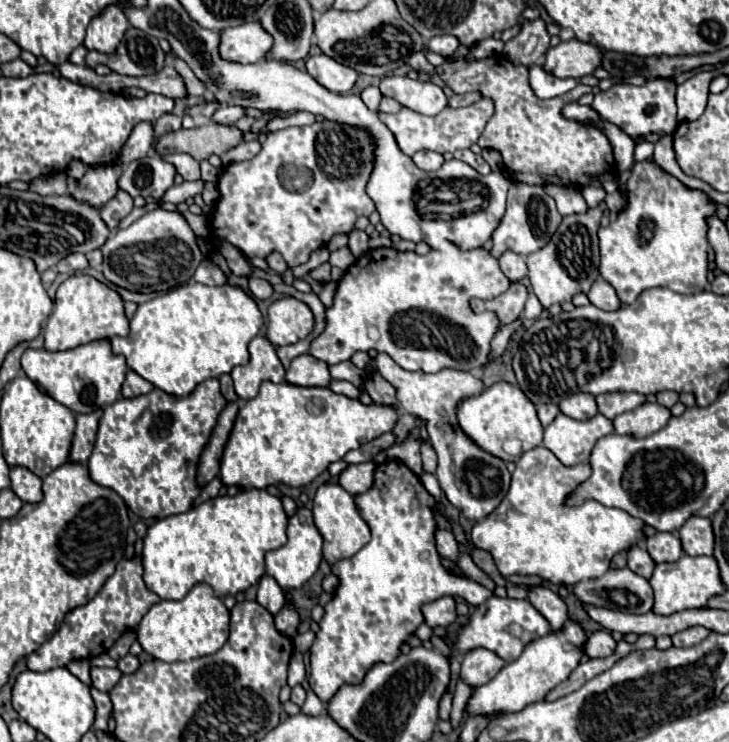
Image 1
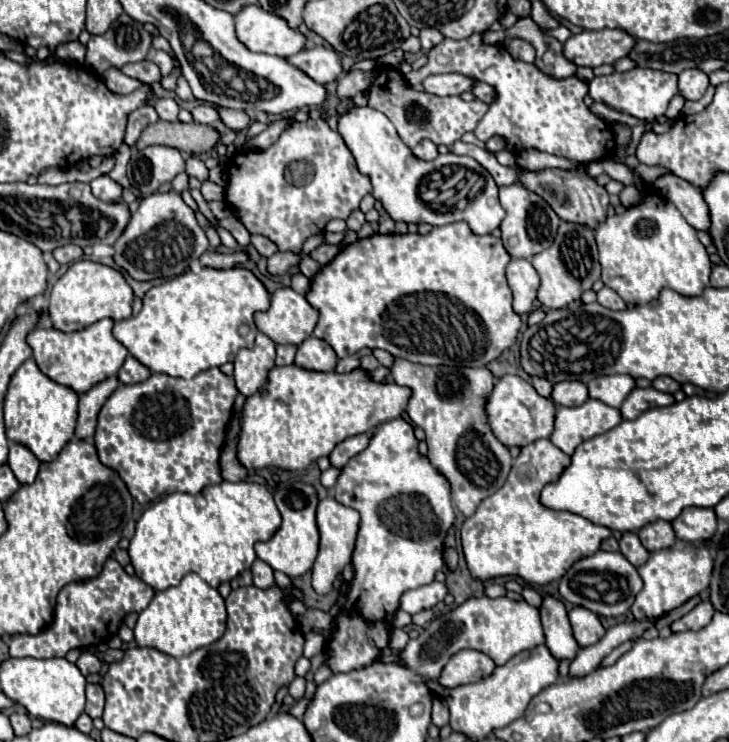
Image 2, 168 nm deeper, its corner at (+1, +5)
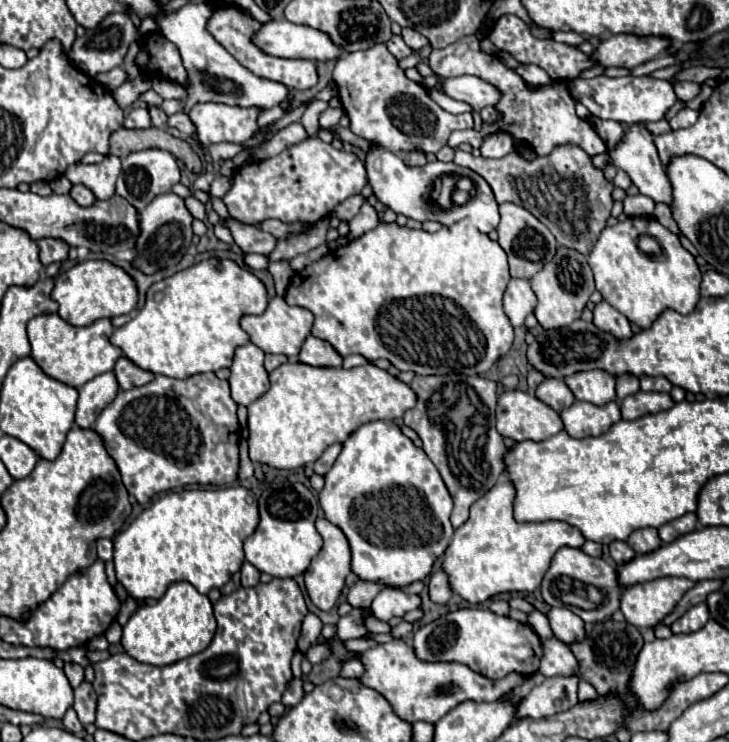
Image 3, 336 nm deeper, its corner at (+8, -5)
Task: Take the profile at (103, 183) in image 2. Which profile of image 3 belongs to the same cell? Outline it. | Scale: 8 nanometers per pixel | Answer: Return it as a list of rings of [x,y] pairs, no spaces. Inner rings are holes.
[[[77,184],[77,186],[73,186],[71,188],[71,198],[79,204],[79,206],[91,206],[93,202],[97,202],[97,198],[95,198],[95,194],[89,190],[89,188],[85,188],[85,186],[81,186],[81,184]]]

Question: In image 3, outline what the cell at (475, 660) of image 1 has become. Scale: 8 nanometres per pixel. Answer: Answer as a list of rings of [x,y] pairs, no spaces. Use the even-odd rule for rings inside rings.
[[[405,640],[377,644],[365,650],[359,658],[365,664],[365,674],[361,676],[361,682],[381,692],[391,702],[393,710],[407,722],[423,720],[435,724],[449,710],[465,700],[493,702],[505,692],[521,685],[524,680],[523,676],[514,672],[503,679],[491,680],[459,662],[421,662],[415,658],[413,648]]]

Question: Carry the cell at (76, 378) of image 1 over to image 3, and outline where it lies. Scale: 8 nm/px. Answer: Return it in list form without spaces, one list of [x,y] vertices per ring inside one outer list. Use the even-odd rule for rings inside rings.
[[[57,314],[37,316],[29,322],[27,332],[29,332],[29,344],[31,344],[31,358],[37,362],[37,366],[49,378],[55,378],[73,388],[79,388],[85,382],[93,380],[95,376],[113,370],[115,362],[123,356],[123,352],[111,346],[109,342],[113,334],[113,326],[111,326],[111,320],[107,318],[97,320],[91,326],[77,328],[77,326],[69,326]]]

